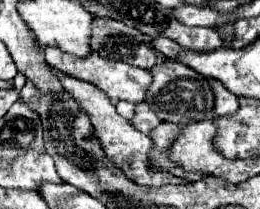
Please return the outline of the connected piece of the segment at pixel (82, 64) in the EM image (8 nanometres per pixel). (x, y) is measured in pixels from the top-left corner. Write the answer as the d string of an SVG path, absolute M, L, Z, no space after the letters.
M46 47L46 61L48 61L48 65L52 65L56 71L60 71L64 75L72 75L80 81L88 81L88 83L96 85L98 89L102 89L110 97L110 101L114 105L122 99L130 101L130 103L142 103L144 97L146 97L148 85L152 83L152 73L150 71L128 65L128 63L122 63L122 61L104 59L98 53L90 53L88 57L74 57L74 55L68 55L68 53L64 53L56 47Z

